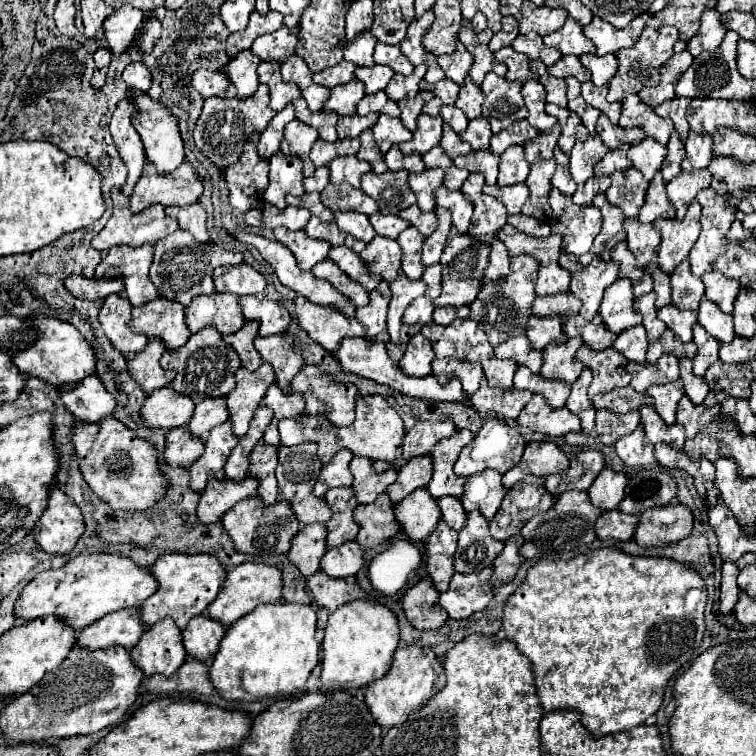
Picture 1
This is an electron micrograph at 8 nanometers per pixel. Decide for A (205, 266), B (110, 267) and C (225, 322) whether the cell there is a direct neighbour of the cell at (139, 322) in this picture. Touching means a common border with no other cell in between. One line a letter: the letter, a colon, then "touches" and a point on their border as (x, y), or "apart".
A: touches (173, 299)
B: touches (146, 301)
C: touches (186, 321)

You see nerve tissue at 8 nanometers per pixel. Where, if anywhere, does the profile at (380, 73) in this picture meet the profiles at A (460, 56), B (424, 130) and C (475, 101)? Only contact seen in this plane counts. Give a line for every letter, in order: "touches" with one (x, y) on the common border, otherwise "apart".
A: apart
B: apart
C: apart

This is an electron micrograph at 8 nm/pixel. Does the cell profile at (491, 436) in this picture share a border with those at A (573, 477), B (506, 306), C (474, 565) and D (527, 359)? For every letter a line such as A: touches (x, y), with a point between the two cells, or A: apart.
A: apart
B: apart
C: apart
D: apart

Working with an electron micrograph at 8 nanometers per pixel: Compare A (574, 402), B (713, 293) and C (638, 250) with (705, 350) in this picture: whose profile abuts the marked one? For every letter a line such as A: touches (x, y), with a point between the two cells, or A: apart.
A: apart
B: apart
C: apart

